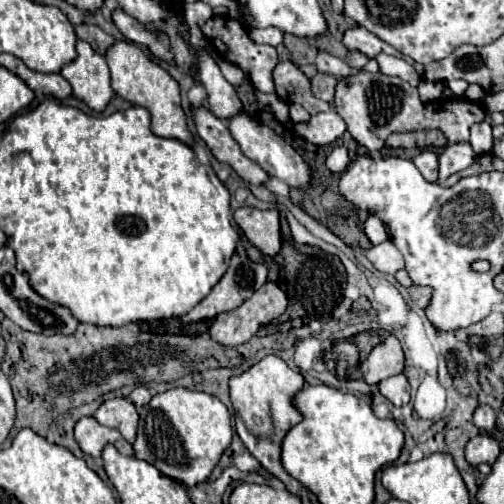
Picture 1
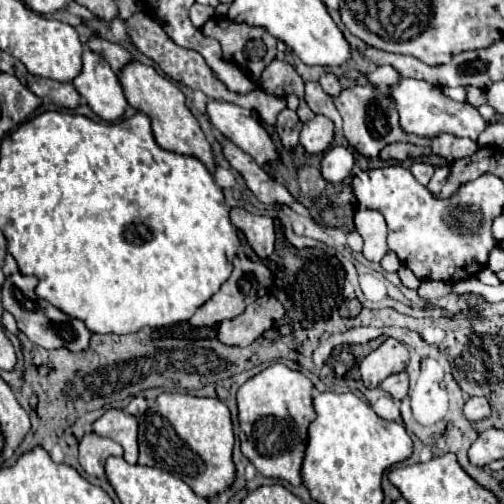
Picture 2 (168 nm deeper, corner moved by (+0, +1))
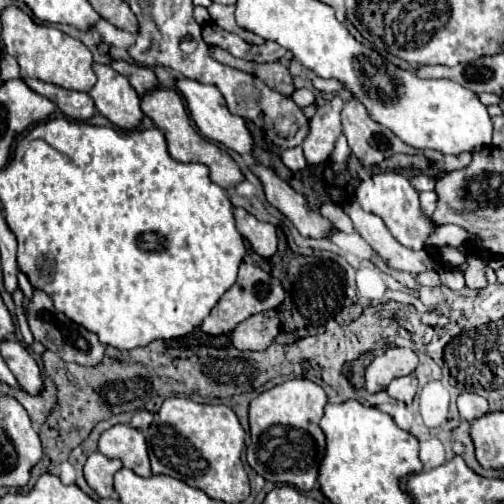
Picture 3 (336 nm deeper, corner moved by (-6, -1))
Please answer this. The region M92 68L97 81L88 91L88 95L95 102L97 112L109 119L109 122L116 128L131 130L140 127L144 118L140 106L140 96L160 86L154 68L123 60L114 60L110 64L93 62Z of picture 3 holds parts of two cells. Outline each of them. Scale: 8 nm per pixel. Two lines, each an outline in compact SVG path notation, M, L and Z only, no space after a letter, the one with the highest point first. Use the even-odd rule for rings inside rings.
M114 60L111 61L110 67L127 77L128 83L140 96L160 86L152 66Z
M92 63L97 78L88 91L97 112L109 119L116 128L131 130L140 127L144 118L140 95L131 87L127 77L110 67L110 64Z

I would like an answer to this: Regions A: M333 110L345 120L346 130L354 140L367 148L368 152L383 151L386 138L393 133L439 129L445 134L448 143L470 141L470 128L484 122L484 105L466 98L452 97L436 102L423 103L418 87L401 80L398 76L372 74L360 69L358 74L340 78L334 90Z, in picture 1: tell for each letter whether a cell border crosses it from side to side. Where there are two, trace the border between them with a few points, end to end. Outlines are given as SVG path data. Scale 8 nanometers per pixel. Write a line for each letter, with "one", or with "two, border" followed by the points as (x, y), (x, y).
A: one

